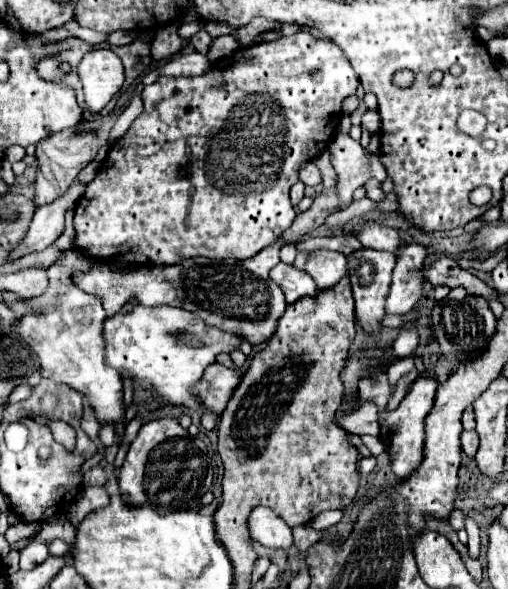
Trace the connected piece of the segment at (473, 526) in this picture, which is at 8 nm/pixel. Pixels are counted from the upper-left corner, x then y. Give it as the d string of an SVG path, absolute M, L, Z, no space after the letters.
M466 517L466 531L468 531L468 553L472 559L480 557L480 529L472 517Z

